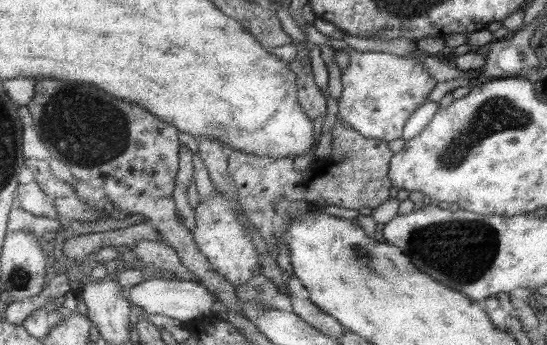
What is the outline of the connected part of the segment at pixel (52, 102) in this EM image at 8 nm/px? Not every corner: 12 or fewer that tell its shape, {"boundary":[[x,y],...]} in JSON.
{"boundary":[[34,80],[50,157],[140,214],[242,315],[174,218],[178,130],[90,84]]}

